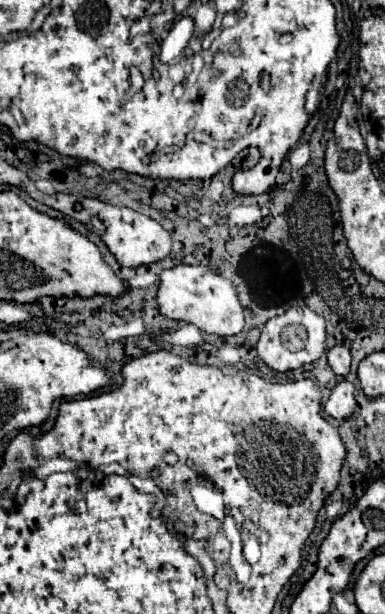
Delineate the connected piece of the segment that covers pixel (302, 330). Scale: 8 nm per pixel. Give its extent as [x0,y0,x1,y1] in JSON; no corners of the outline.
[258,306,326,372]

